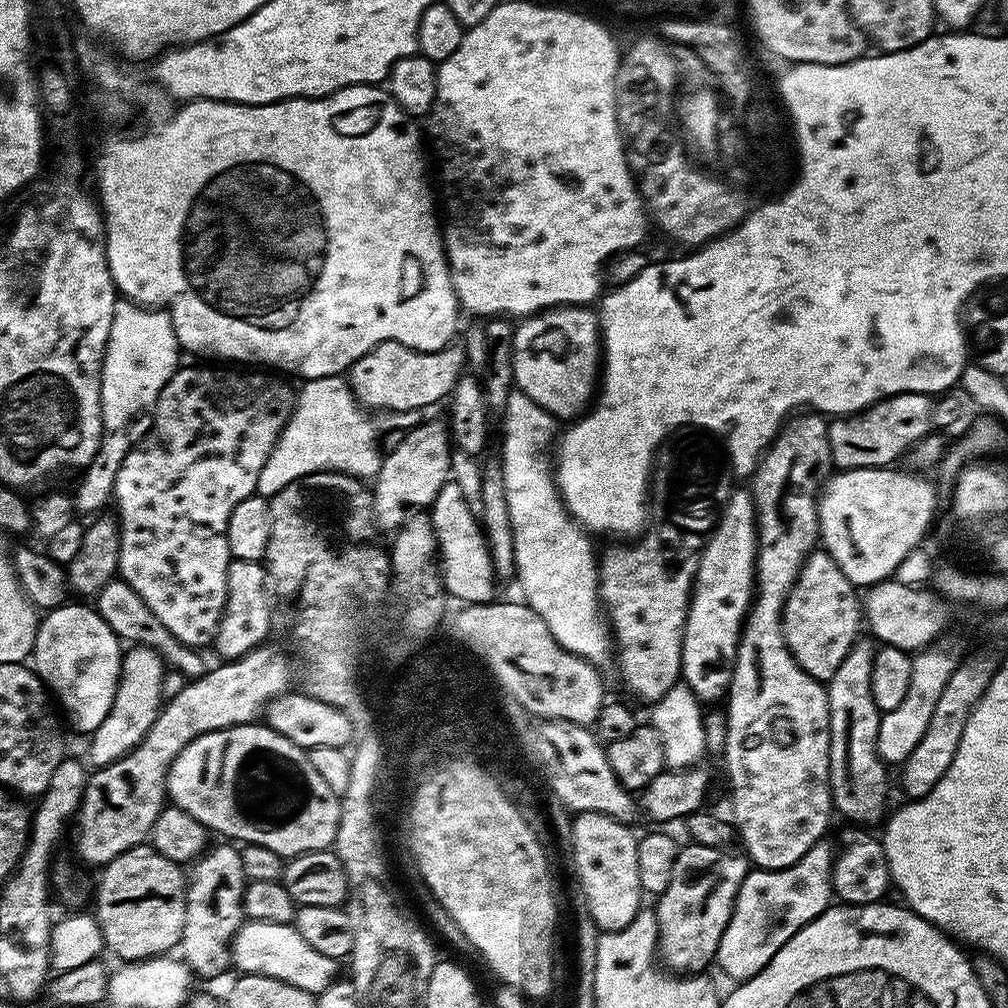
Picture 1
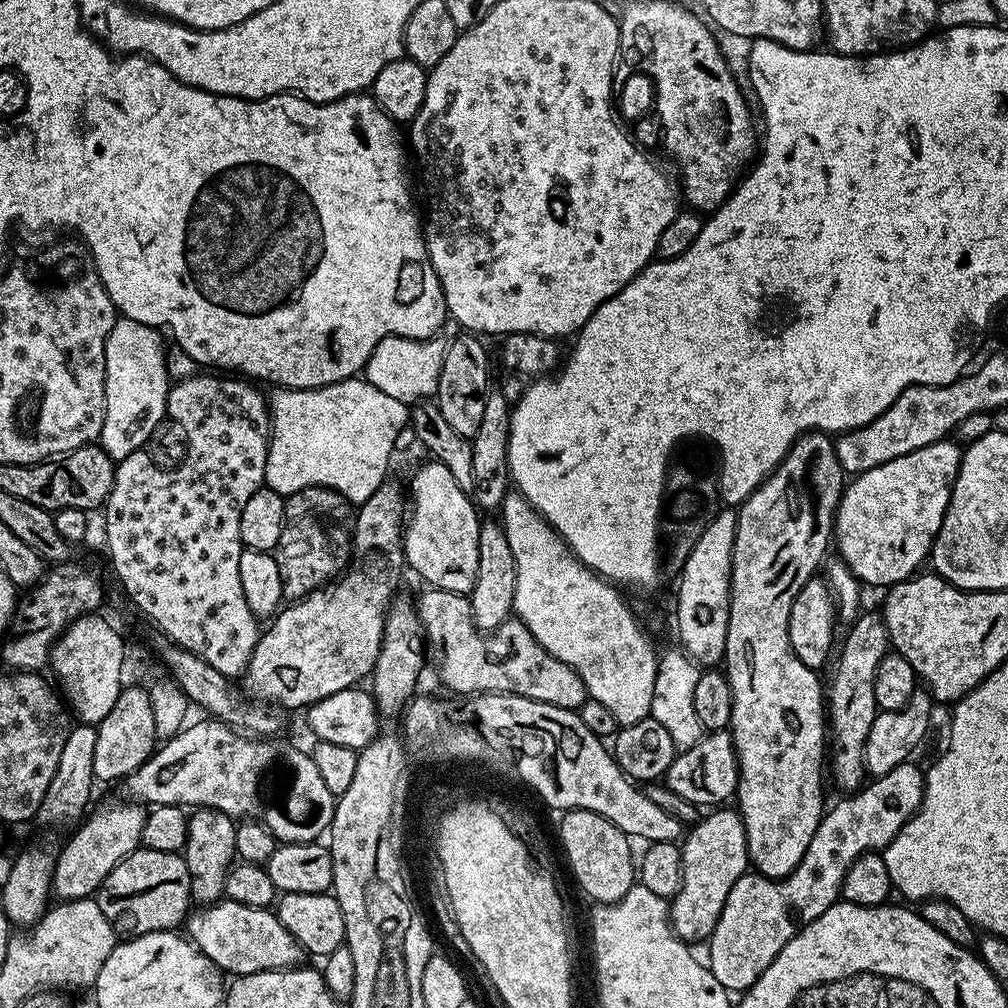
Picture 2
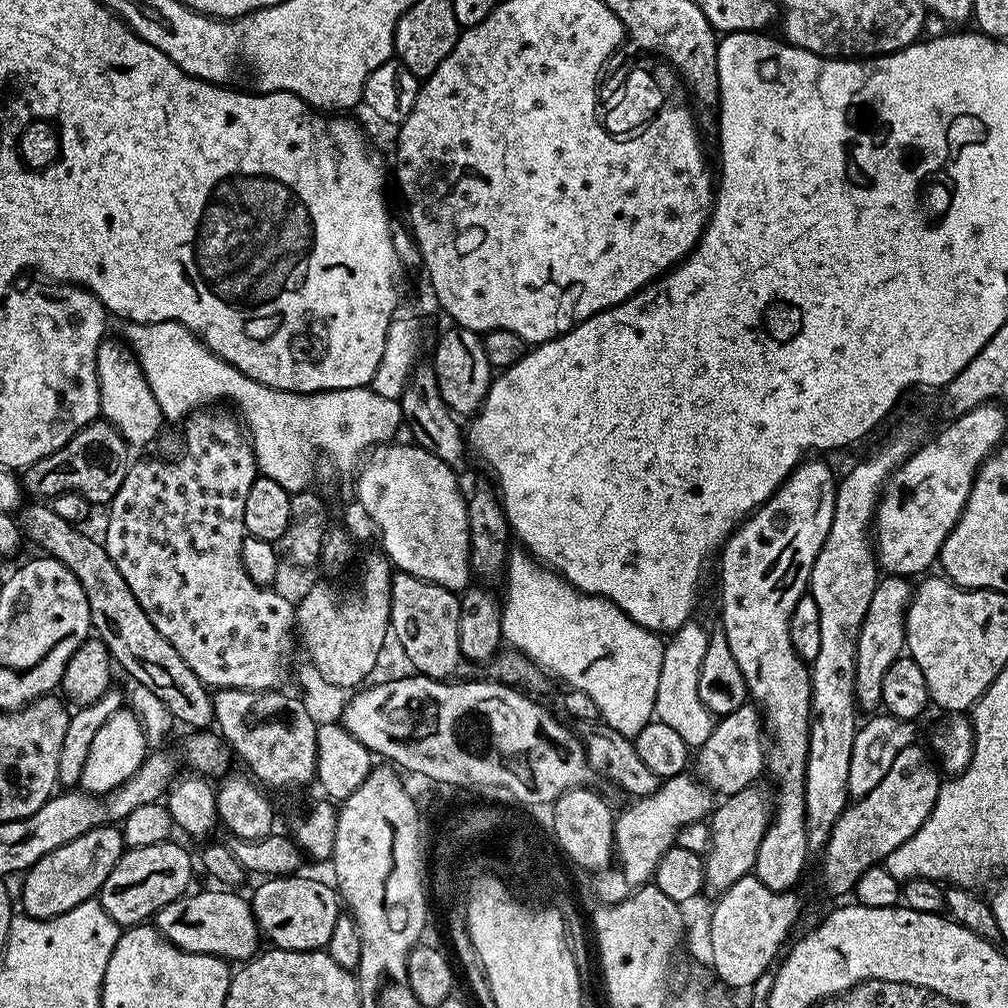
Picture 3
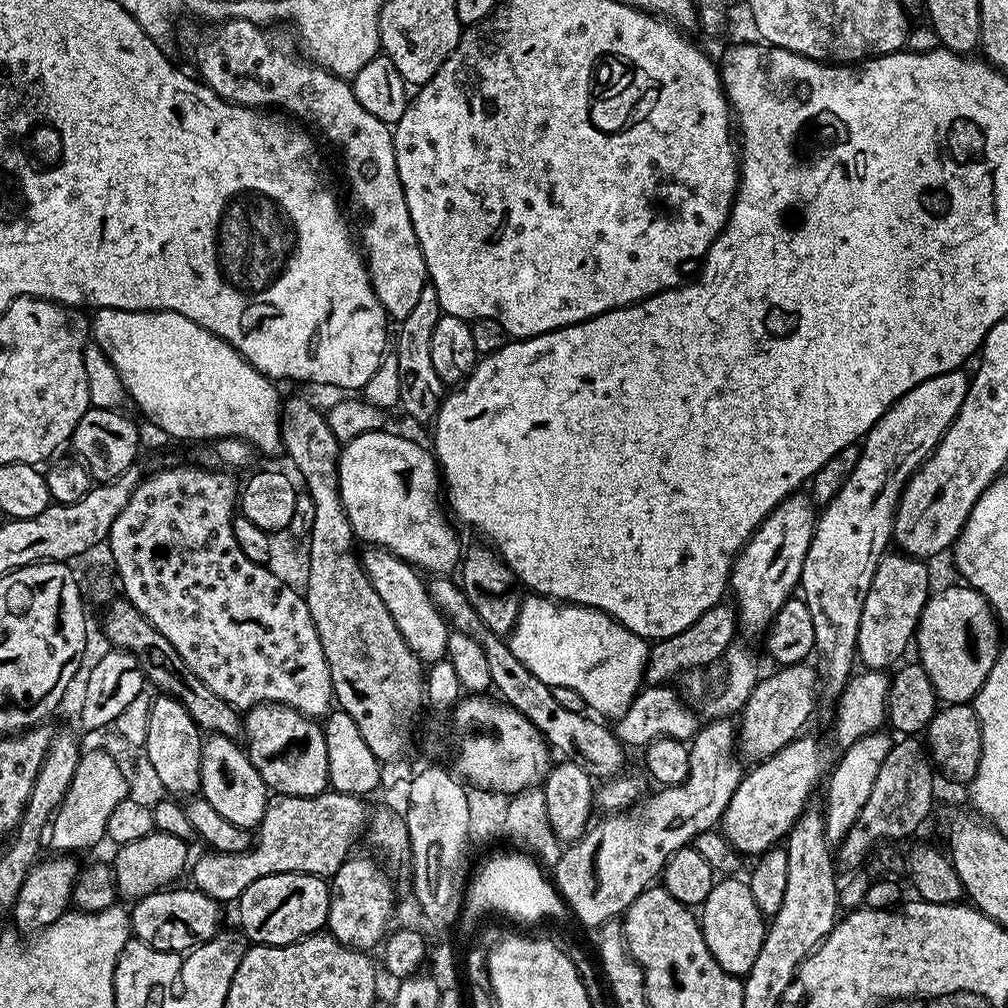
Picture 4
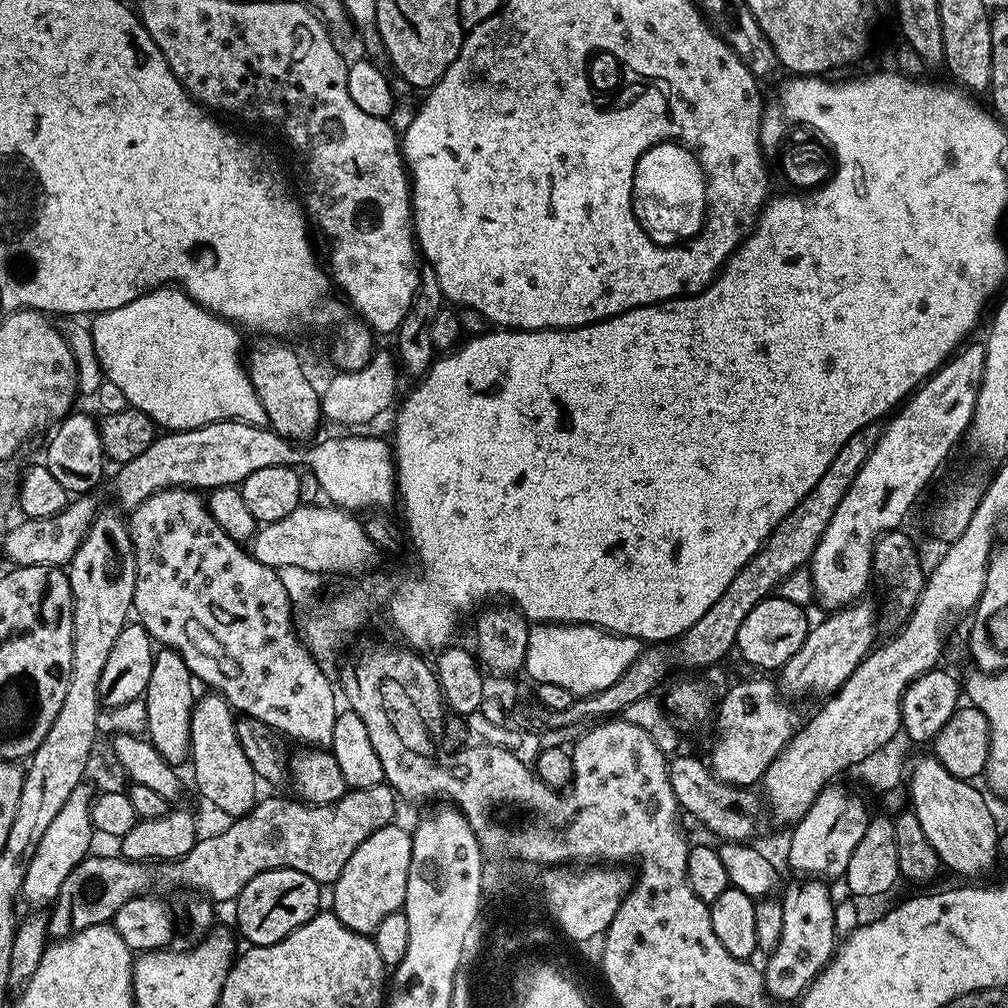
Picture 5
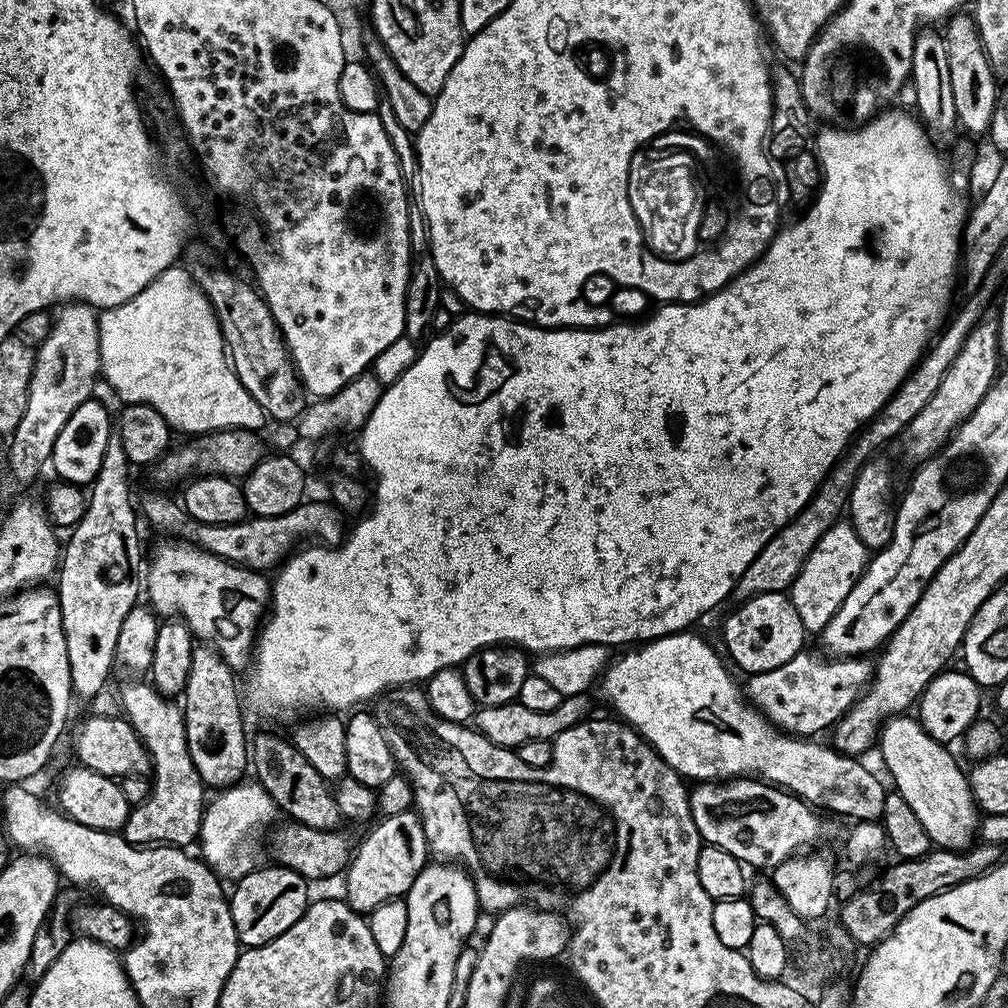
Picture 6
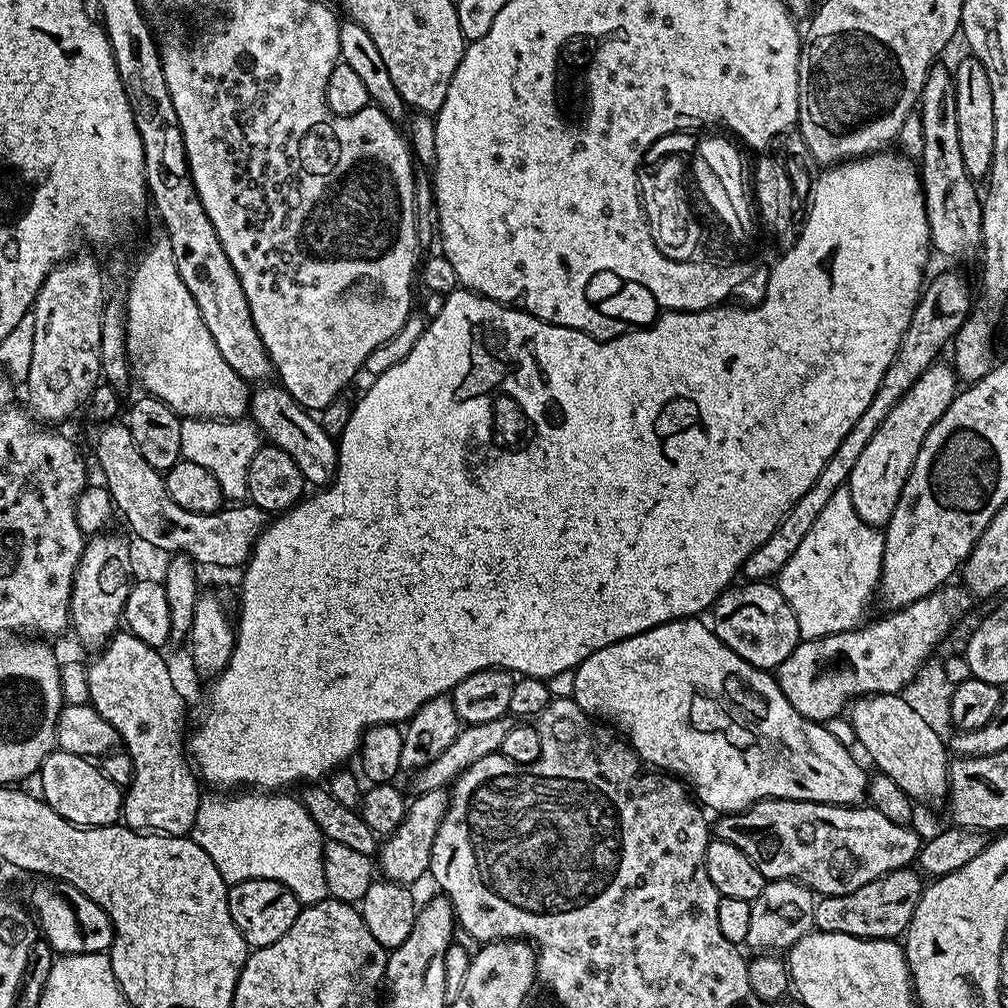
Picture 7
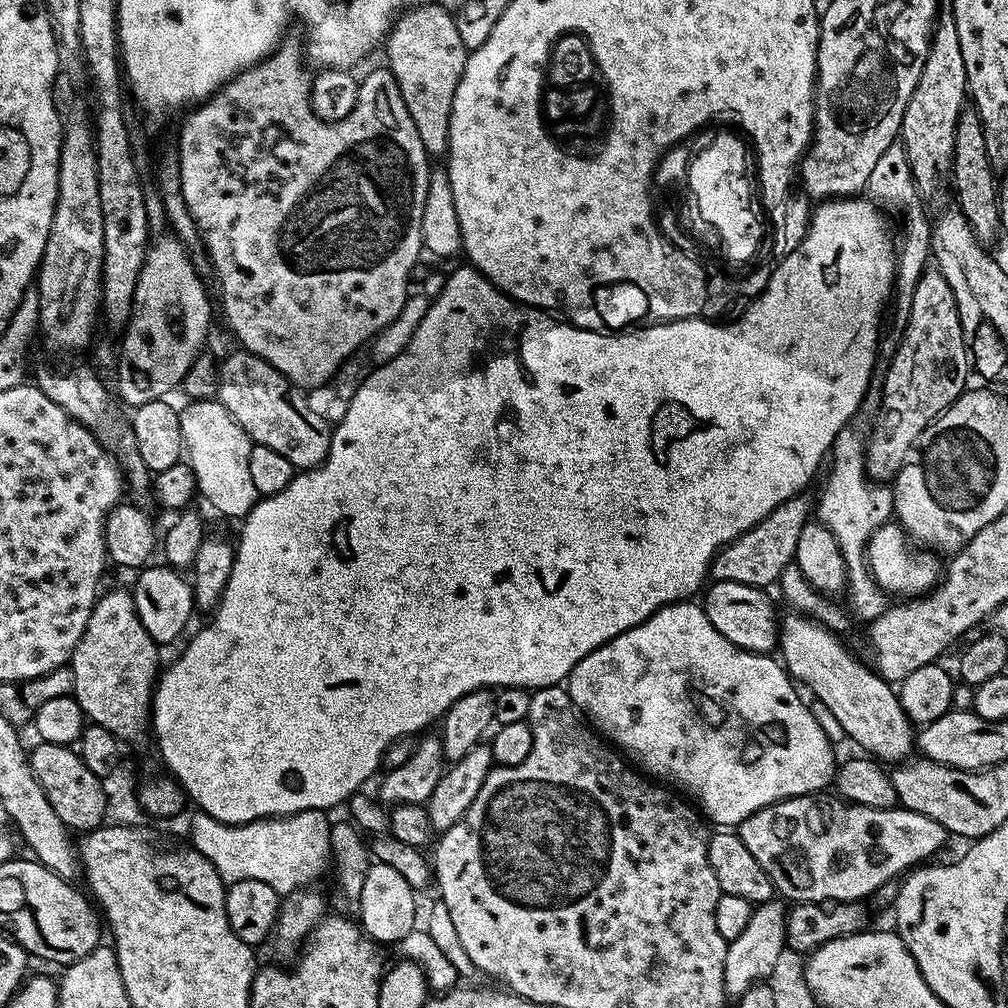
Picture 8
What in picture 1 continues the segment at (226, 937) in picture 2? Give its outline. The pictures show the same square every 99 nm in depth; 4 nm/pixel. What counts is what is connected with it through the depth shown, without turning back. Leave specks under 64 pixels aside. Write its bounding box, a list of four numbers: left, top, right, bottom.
[232,919,341,994]

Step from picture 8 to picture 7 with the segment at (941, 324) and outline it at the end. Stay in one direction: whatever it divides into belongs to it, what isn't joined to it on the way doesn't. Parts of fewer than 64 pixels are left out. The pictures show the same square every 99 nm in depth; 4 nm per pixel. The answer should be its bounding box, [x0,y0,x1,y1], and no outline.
[846,360,958,528]

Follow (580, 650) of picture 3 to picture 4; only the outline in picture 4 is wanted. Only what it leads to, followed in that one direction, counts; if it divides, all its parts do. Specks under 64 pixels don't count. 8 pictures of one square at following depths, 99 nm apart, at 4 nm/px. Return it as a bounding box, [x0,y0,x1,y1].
[506,594,650,718]

